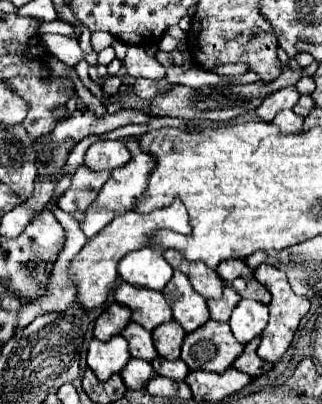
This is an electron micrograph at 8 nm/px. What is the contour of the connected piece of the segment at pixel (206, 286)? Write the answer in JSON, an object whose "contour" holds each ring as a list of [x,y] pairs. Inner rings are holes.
{"contour":[[[167,250],[165,260],[179,272],[185,272],[191,286],[203,296],[203,298],[221,298],[225,282],[219,278],[219,274],[211,268],[207,268],[203,262],[189,262],[179,250]]]}

